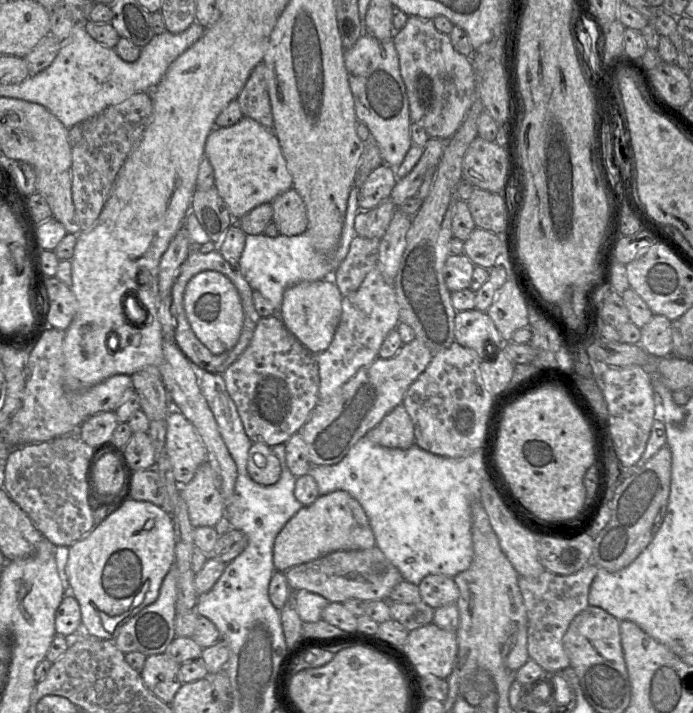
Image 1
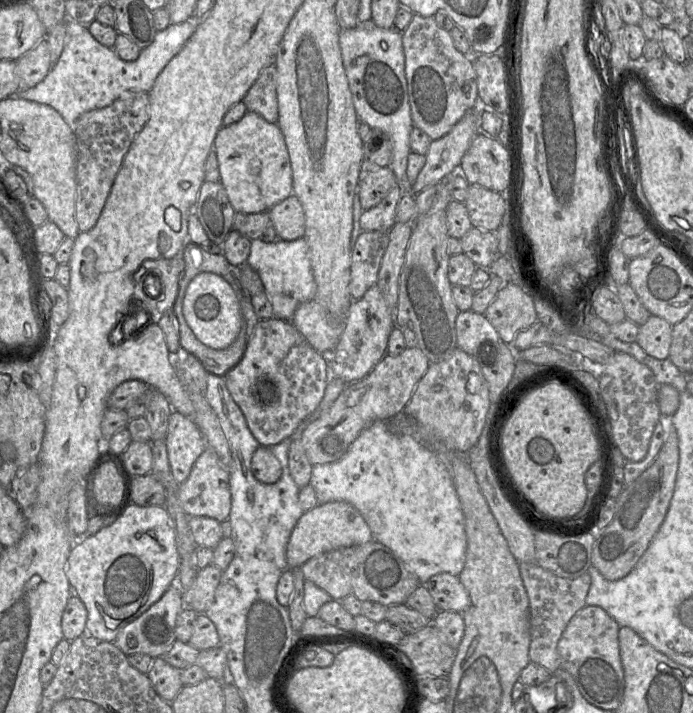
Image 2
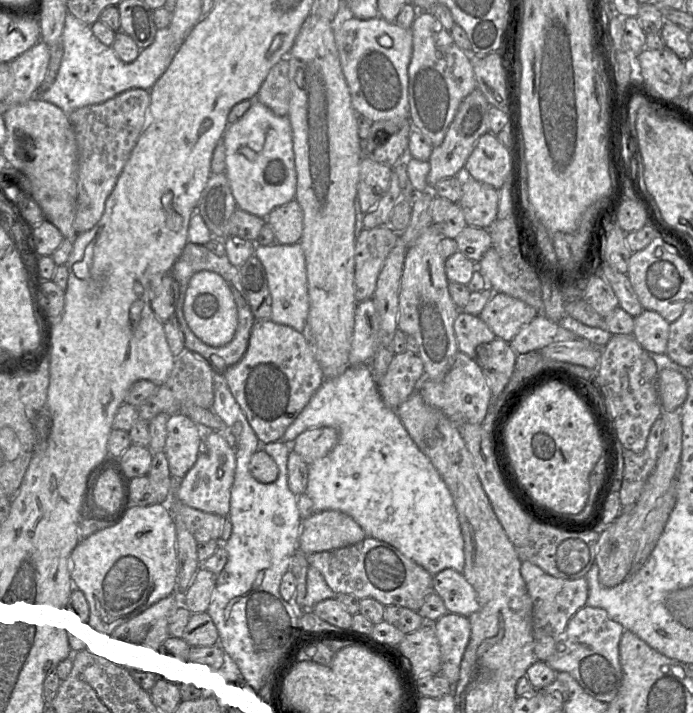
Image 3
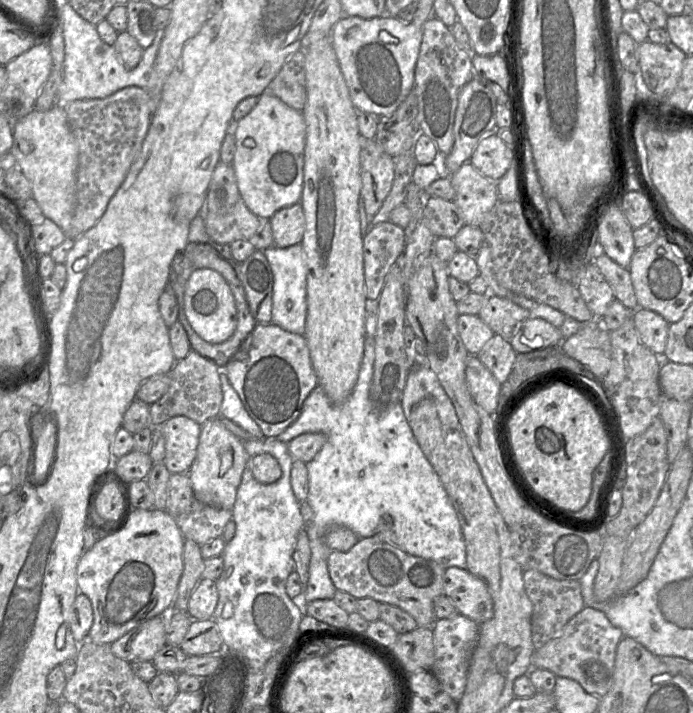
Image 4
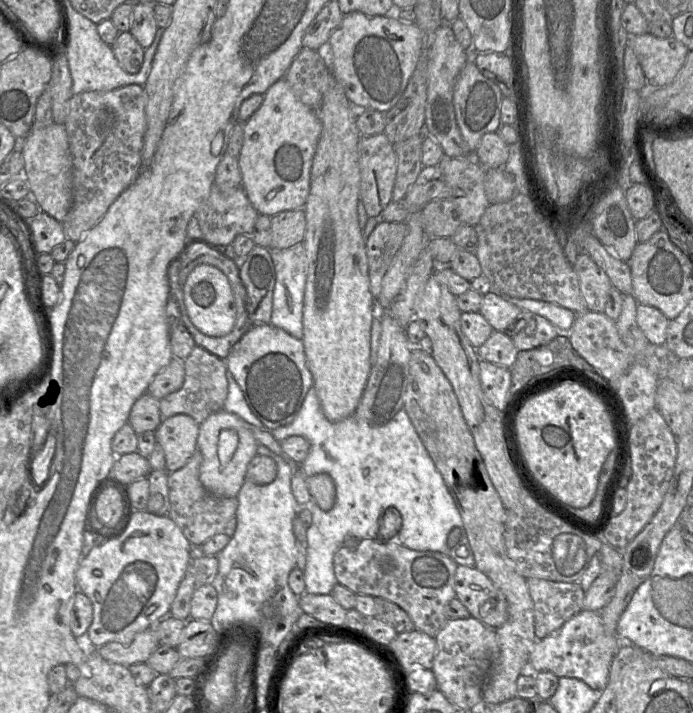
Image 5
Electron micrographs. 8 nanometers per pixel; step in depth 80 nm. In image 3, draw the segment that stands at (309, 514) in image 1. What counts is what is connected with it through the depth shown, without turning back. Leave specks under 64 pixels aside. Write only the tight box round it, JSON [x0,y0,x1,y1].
[298,510,365,556]

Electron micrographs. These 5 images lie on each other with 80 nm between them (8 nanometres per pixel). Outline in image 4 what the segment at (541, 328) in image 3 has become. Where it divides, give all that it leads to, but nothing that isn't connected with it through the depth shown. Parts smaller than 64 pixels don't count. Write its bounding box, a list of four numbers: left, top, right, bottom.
[510,317,563,353]

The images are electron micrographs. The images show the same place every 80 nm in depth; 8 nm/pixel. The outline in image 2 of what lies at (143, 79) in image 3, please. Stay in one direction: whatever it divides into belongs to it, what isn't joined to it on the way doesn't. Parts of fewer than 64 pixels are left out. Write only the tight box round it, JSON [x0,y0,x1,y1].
[14,16,198,125]

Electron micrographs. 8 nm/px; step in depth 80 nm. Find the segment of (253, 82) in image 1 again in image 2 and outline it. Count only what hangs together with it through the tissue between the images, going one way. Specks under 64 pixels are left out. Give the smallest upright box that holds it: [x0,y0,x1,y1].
[242,65,278,124]

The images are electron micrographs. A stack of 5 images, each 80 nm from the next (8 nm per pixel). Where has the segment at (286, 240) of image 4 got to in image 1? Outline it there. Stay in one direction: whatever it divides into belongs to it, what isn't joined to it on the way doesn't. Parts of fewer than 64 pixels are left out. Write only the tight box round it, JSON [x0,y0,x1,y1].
[272,187,307,236]

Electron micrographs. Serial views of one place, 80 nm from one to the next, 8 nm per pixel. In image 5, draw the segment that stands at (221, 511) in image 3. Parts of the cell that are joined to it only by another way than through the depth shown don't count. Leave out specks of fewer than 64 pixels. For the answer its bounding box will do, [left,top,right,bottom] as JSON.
[198,409,258,497]

